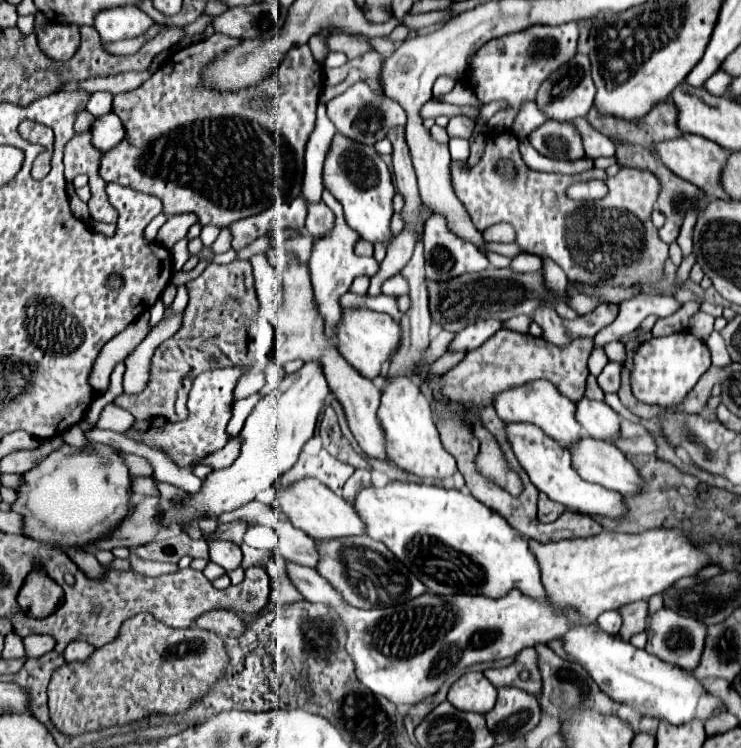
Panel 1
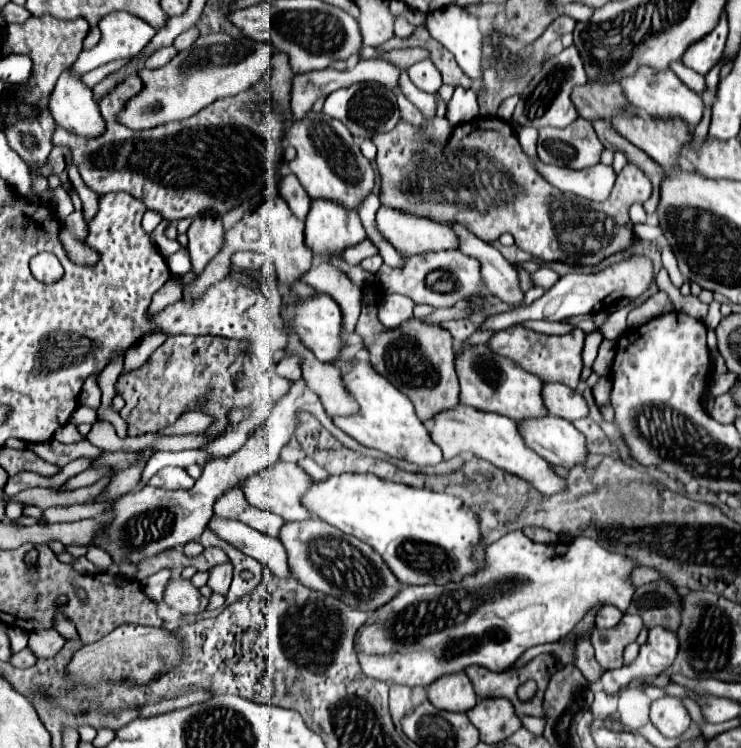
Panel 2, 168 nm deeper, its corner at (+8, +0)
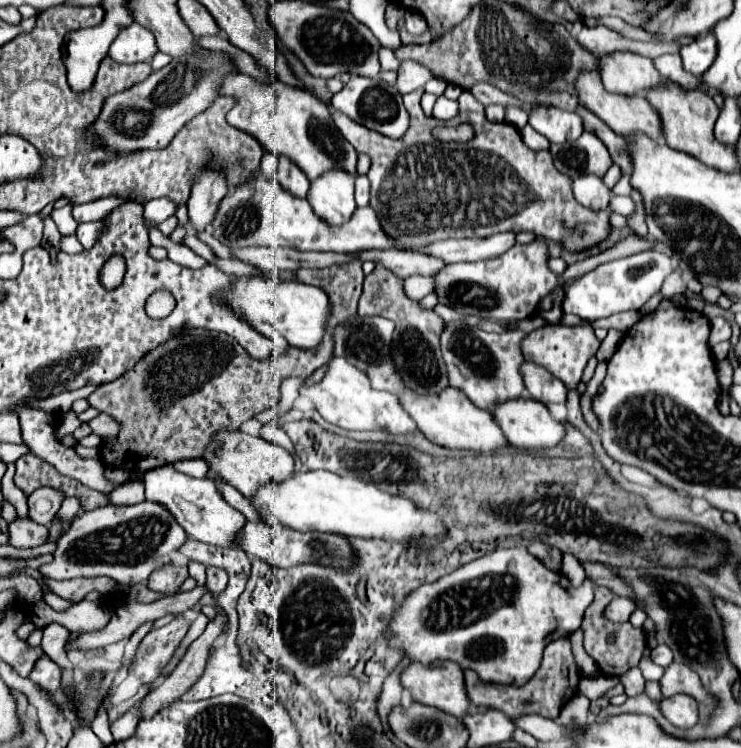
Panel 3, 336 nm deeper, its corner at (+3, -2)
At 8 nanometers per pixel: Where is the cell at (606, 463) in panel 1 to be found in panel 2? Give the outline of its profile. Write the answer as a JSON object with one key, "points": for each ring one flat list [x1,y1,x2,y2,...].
{"points":[[560,417,528,419,518,423,526,445,548,463,558,467,576,467,588,461,588,445,576,427]]}

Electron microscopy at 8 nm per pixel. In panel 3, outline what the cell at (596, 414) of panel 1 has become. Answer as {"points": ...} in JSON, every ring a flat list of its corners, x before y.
{"points":[[523,361,521,367,523,373,523,381,525,381,525,389,531,393,533,399,541,401,541,403,565,403,565,395,567,395,567,387,561,385,561,381,553,375,547,373,547,369,533,365,531,361]]}

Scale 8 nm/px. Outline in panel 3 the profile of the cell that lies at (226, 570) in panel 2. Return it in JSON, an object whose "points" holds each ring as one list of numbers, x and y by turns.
{"points":[[217,613,217,617,208,623,201,636,191,643,177,669,141,701,141,719,155,717,157,711,175,703,197,683,201,669,205,667,205,659,209,657,209,650,221,634,226,620,225,615]]}

